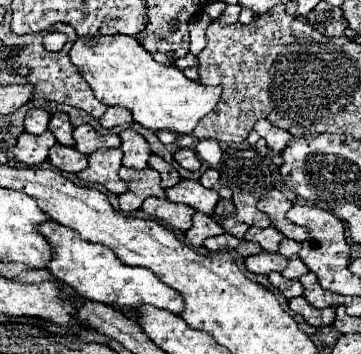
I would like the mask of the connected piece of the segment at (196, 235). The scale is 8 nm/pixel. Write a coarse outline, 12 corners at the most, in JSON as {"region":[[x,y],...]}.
{"region":[[195,212],[193,226],[185,232],[195,248],[205,238],[223,234],[211,216]]}

